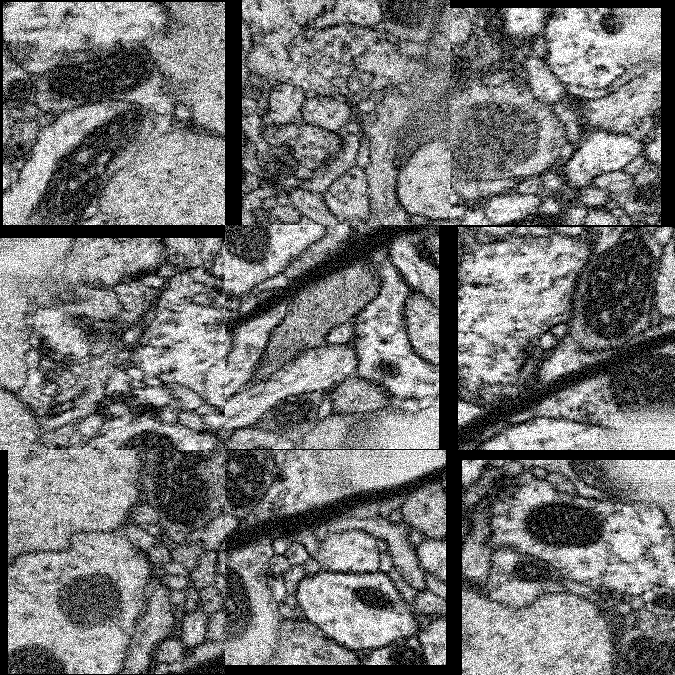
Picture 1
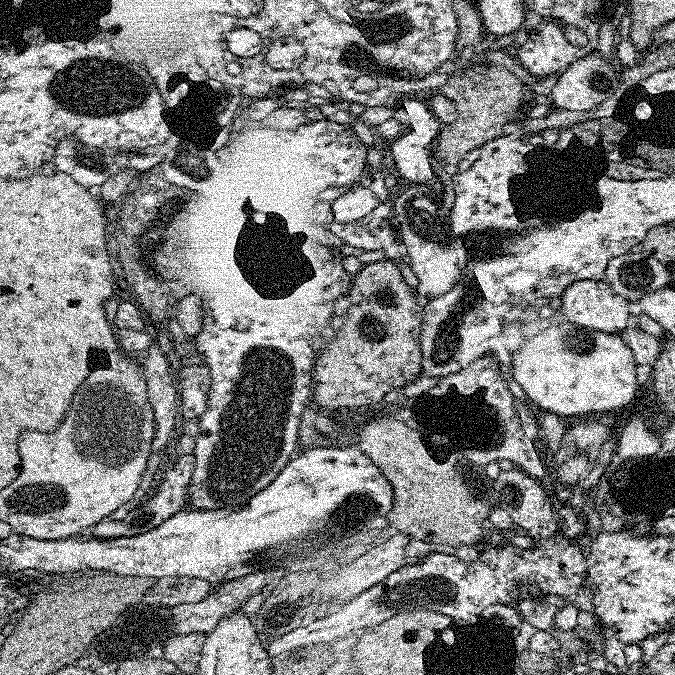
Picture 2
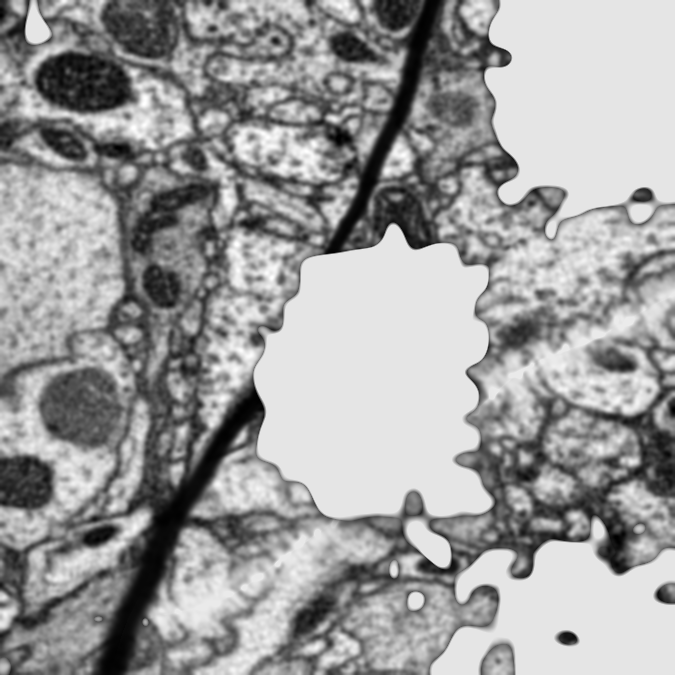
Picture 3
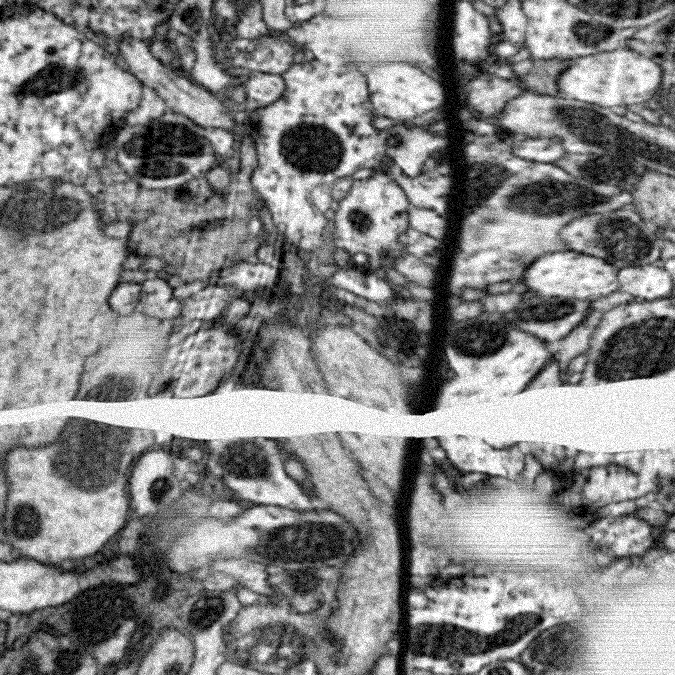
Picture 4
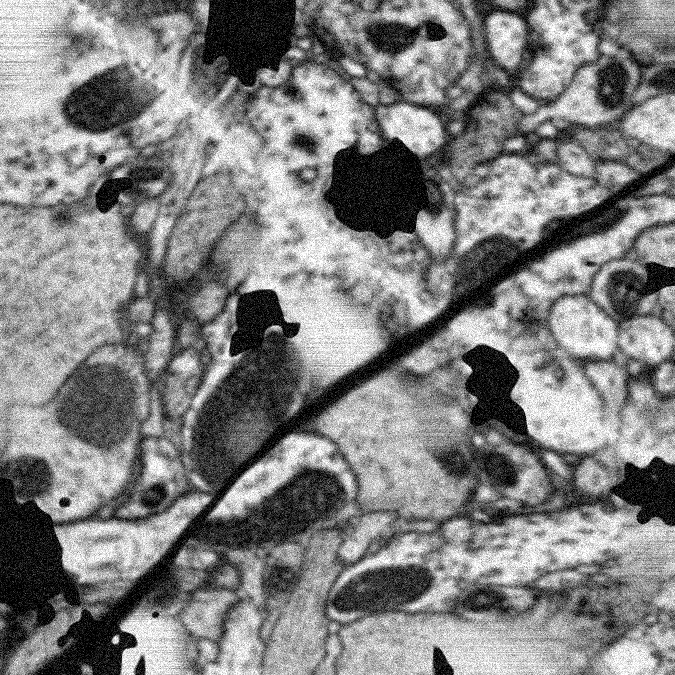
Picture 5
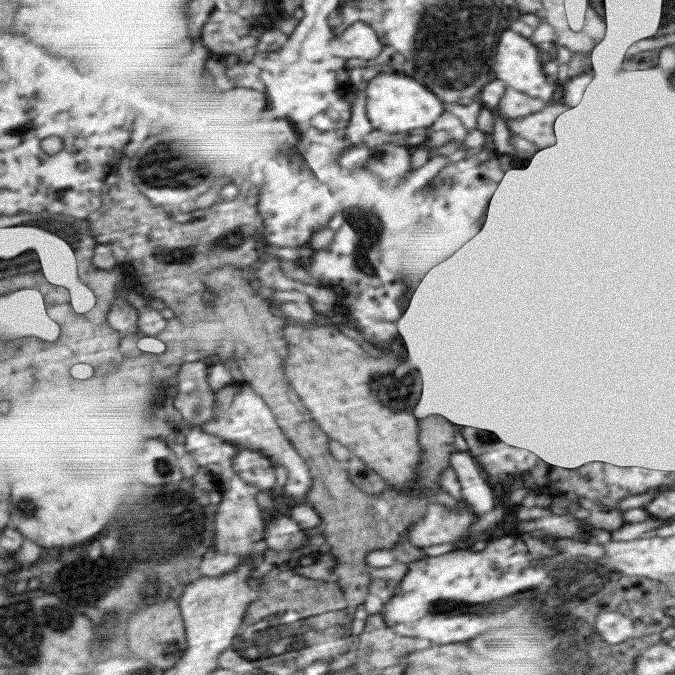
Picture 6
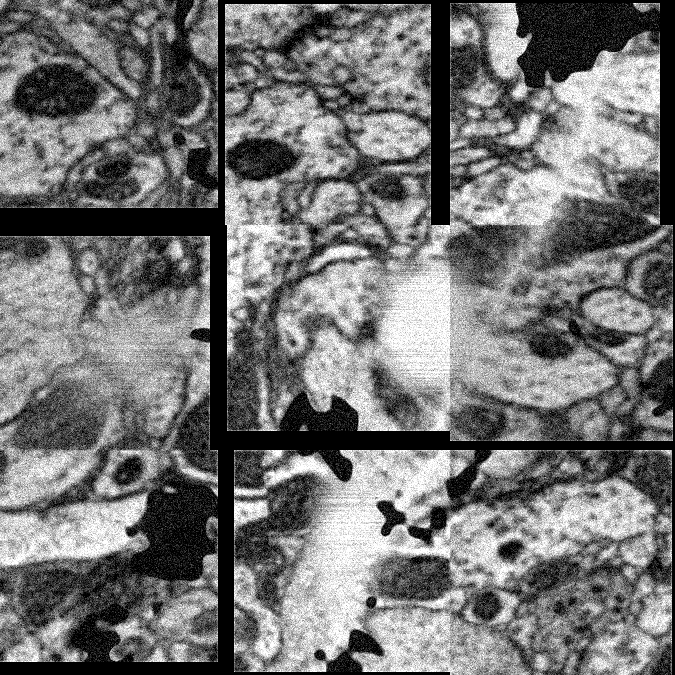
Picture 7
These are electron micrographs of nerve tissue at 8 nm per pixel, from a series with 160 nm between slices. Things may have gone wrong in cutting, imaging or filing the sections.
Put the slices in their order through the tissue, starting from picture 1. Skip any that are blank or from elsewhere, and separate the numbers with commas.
1, 3, 2, 5, 7, 4, 6

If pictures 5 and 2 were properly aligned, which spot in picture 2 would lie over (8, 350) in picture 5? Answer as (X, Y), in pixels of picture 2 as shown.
(7, 376)

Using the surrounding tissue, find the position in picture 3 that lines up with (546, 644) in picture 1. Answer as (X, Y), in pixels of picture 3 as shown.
(68, 189)

